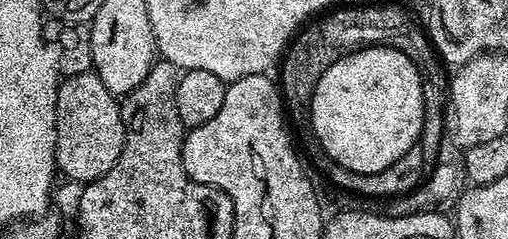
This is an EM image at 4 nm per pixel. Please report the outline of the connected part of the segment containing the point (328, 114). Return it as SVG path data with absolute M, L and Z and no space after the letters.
M383 45L362 47L358 51L344 53L320 73L320 79L312 90L310 104L311 134L325 154L337 163L359 175L378 173L398 157L417 146L420 130L423 129L422 85L418 69L398 49Z

